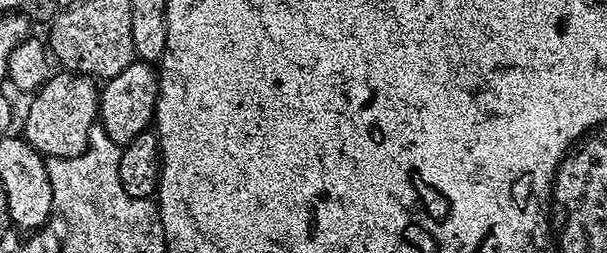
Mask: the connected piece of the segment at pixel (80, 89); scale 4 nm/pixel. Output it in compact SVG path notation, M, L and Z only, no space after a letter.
M60 70L30 96L27 116L23 119L22 138L39 151L39 154L52 159L77 157L87 147L89 133L96 126L99 117L100 88L96 80L86 75L76 75Z

